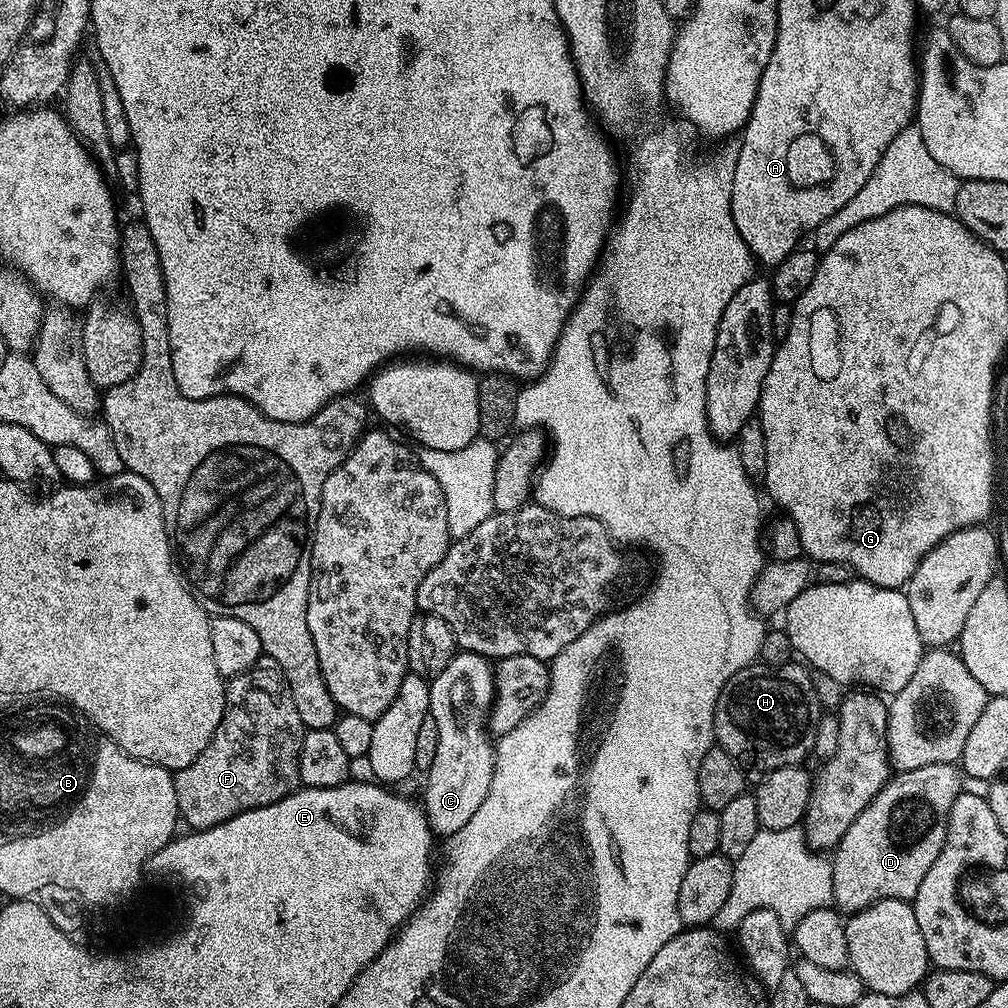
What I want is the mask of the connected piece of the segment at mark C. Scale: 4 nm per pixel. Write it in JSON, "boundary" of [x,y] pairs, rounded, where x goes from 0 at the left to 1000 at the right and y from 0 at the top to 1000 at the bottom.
{"boundary":[[[456,645],[427,680],[426,704],[435,720],[435,748],[431,748],[431,760],[420,771],[419,801],[430,826],[447,831],[470,812],[486,788],[492,747],[482,719],[492,690],[492,672],[484,652]]]}

